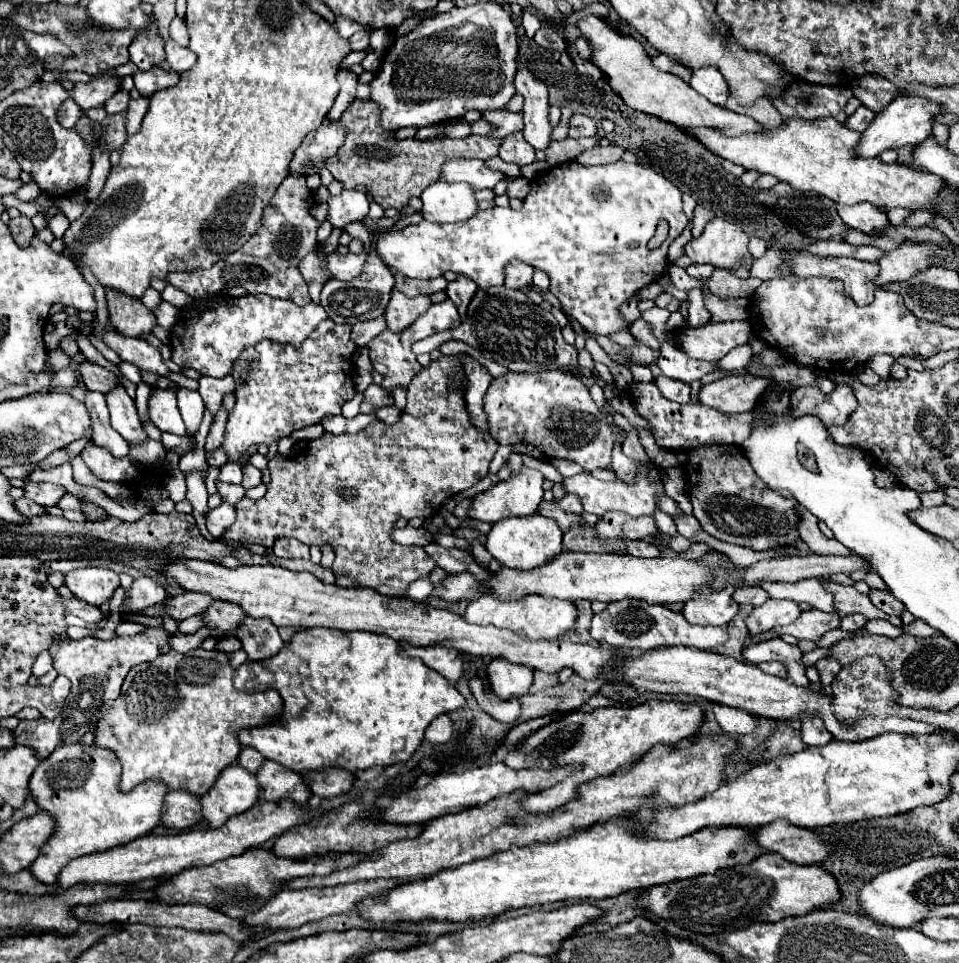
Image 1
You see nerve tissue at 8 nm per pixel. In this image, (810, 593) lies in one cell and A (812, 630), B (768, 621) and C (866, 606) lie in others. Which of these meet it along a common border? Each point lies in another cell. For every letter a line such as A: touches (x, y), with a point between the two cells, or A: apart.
A: touches (823, 610)
B: touches (785, 599)
C: touches (829, 593)

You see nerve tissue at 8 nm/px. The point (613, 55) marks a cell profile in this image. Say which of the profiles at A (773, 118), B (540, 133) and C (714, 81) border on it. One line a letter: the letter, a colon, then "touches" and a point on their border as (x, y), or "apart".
A: touches (746, 114)
B: apart
C: touches (704, 96)

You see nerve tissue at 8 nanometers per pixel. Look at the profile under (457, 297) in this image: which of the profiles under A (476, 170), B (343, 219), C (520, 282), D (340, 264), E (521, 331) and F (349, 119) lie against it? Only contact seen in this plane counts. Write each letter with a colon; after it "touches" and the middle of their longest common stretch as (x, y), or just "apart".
A: apart
B: apart
C: apart
D: apart
E: touches (468, 305)
F: apart

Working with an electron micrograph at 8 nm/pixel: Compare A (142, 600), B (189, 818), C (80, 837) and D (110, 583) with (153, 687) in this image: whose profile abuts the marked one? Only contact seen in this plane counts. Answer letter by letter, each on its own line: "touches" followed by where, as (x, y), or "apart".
A: apart
B: touches (186, 792)
C: touches (121, 772)
D: apart

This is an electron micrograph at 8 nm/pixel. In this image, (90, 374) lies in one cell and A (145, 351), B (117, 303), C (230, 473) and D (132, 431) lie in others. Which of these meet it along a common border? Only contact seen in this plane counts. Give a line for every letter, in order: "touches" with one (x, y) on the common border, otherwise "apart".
A: apart
B: apart
C: apart
D: touches (112, 389)

